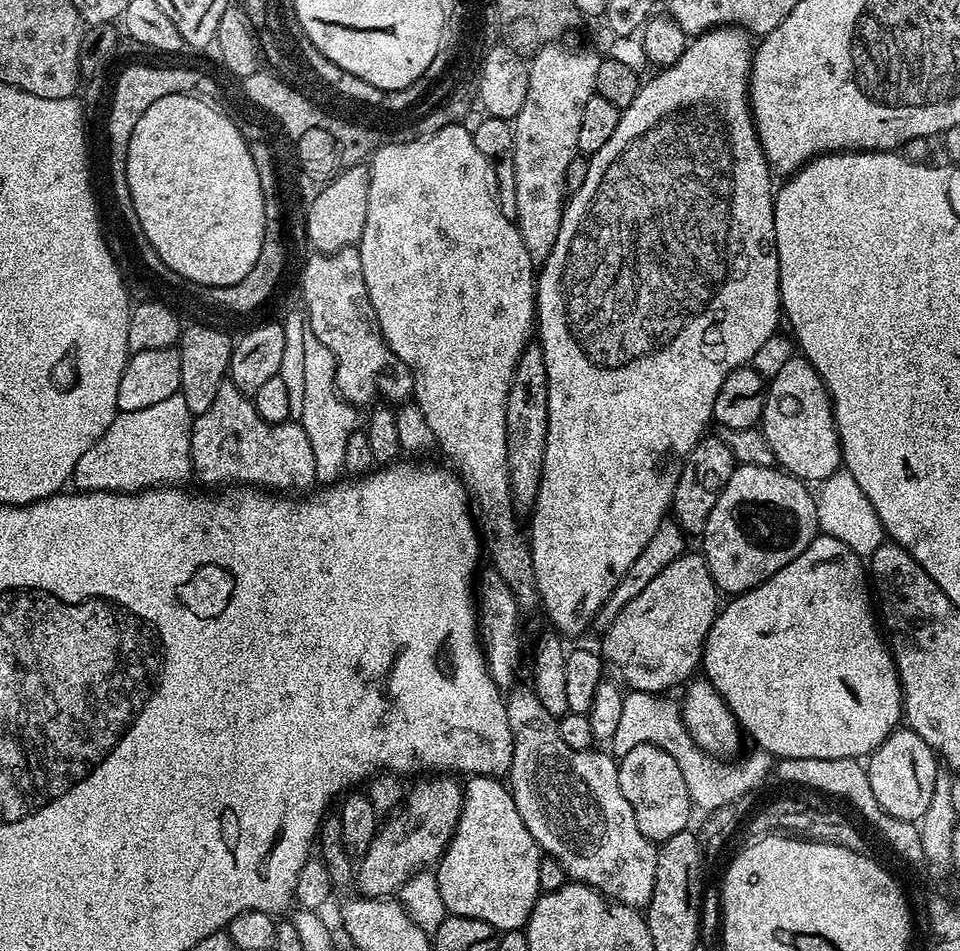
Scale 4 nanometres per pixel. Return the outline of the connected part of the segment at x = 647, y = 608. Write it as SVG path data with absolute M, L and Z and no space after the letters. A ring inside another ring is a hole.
M685 551L683 556L670 562L670 566L666 566L666 570L662 570L662 574L658 574L658 578L654 578L654 582L650 582L642 594L638 594L638 598L630 598L614 622L603 629L604 641L598 645L603 659L620 671L621 678L633 692L664 694L667 693L667 688L672 688L675 684L683 685L693 675L691 672L701 667L704 659L704 643L718 611L716 596L718 597L718 589L703 555L699 551Z

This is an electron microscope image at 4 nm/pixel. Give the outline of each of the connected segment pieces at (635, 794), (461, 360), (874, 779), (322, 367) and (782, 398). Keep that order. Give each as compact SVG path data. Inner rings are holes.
M639 744L619 757L618 786L622 786L622 794L630 802L630 810L634 810L634 822L638 822L638 830L646 839L663 842L689 827L688 819L694 813L690 790L682 770L678 770L678 762L666 750L653 744Z
M463 123L451 124L437 133L422 137L418 141L382 145L371 153L370 163L367 165L370 174L370 194L368 195L368 209L366 210L366 226L362 230L359 242L360 257L362 258L362 278L366 278L366 290L370 294L370 306L374 306L374 314L378 318L380 332L397 360L412 371L414 385L414 400L425 415L426 423L433 431L435 447L444 451L452 461L461 480L464 481L471 499L474 501L475 511L480 511L482 532L486 537L486 548L492 551L491 567L510 586L516 599L516 605L521 613L528 614L541 607L540 595L536 589L534 566L532 565L532 551L528 549L528 538L525 529L520 529L516 521L517 509L512 503L512 491L508 485L508 430L506 426L506 404L510 394L510 386L514 378L514 370L518 366L518 358L534 332L534 317L536 315L536 281L534 279L534 265L526 246L520 237L520 231L513 221L502 214L496 201L496 175L489 164L486 154L478 151L474 146L471 131Z
M900 726L890 733L867 757L866 767L874 798L878 798L878 806L882 806L886 814L913 822L919 821L920 816L926 814L926 806L930 806L930 798L934 794L938 757L911 728Z
M311 328L304 330L304 397L302 414L298 423L306 432L313 451L316 479L323 485L335 483L345 473L346 444L352 431L357 429L359 412L353 405L342 399L336 388L336 356L322 345Z
M793 355L792 360L786 362L786 366L782 366L782 370L778 370L778 374L767 381L762 431L766 442L770 442L770 450L774 450L776 464L792 476L805 482L819 482L830 478L830 474L841 471L842 453L836 419L832 413L832 397L828 395L828 387L814 370L814 366L803 355Z

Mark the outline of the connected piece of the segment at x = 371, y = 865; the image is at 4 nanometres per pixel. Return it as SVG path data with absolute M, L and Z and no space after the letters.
M428 774L417 779L409 792L407 789L398 811L377 827L366 854L359 857L354 872L354 888L359 895L391 897L416 872L431 869L439 861L456 833L464 805L464 789L456 780L452 774Z

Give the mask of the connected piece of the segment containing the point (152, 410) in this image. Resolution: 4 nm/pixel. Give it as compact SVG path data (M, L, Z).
M179 393L143 410L119 411L102 438L78 458L73 472L73 487L85 492L138 492L146 488L171 487L183 483L192 472L190 438L193 419L192 411Z

